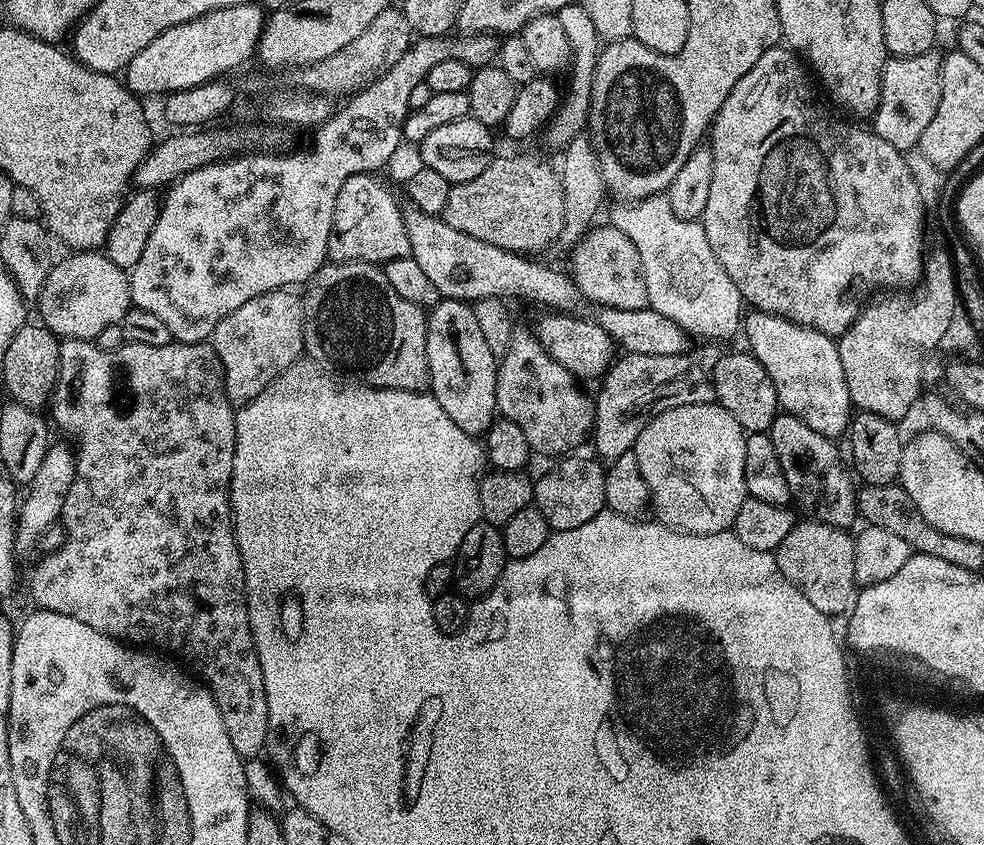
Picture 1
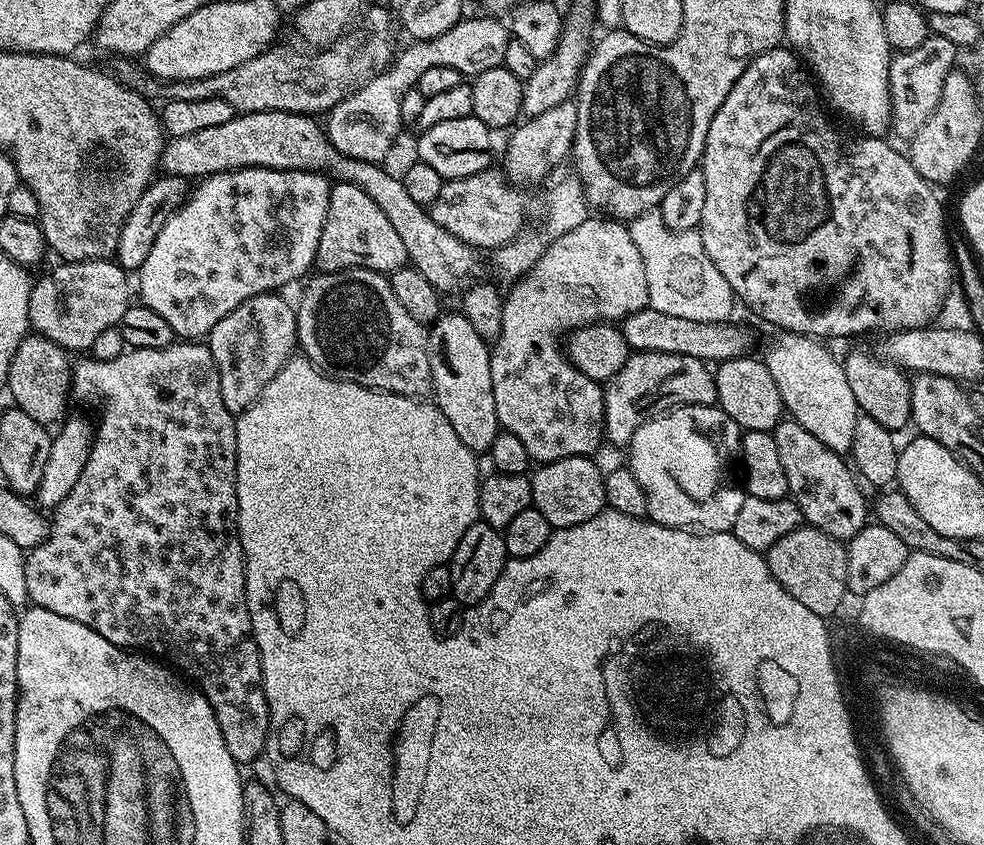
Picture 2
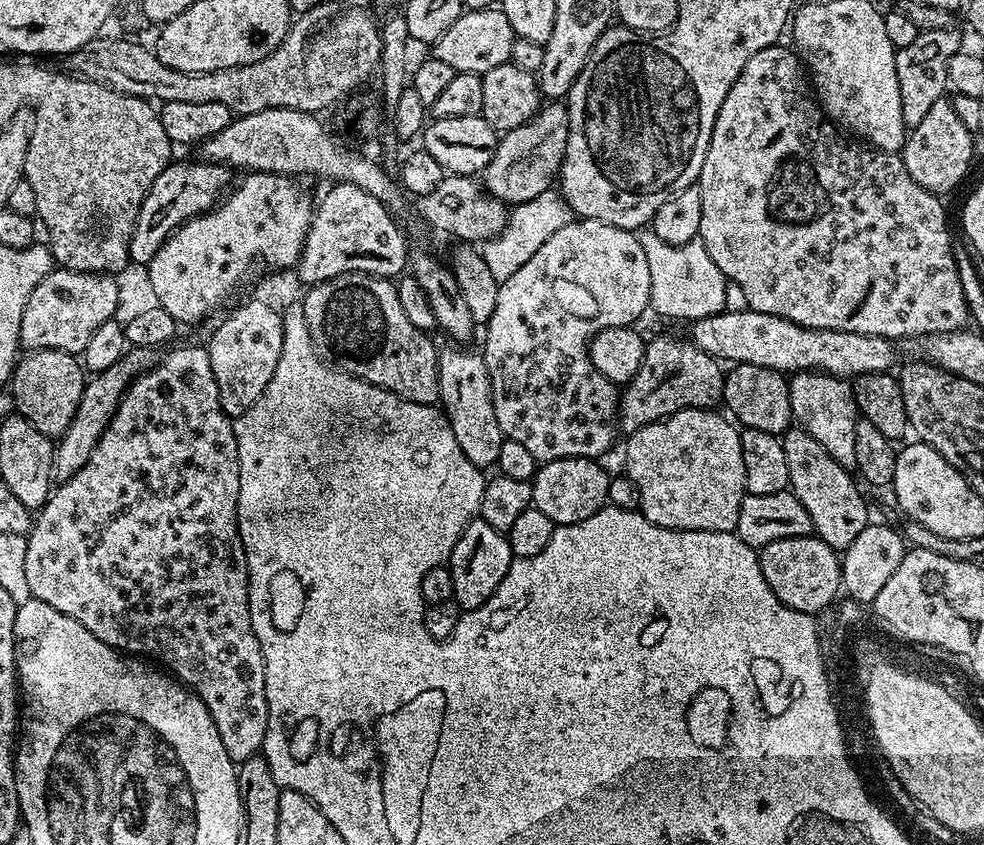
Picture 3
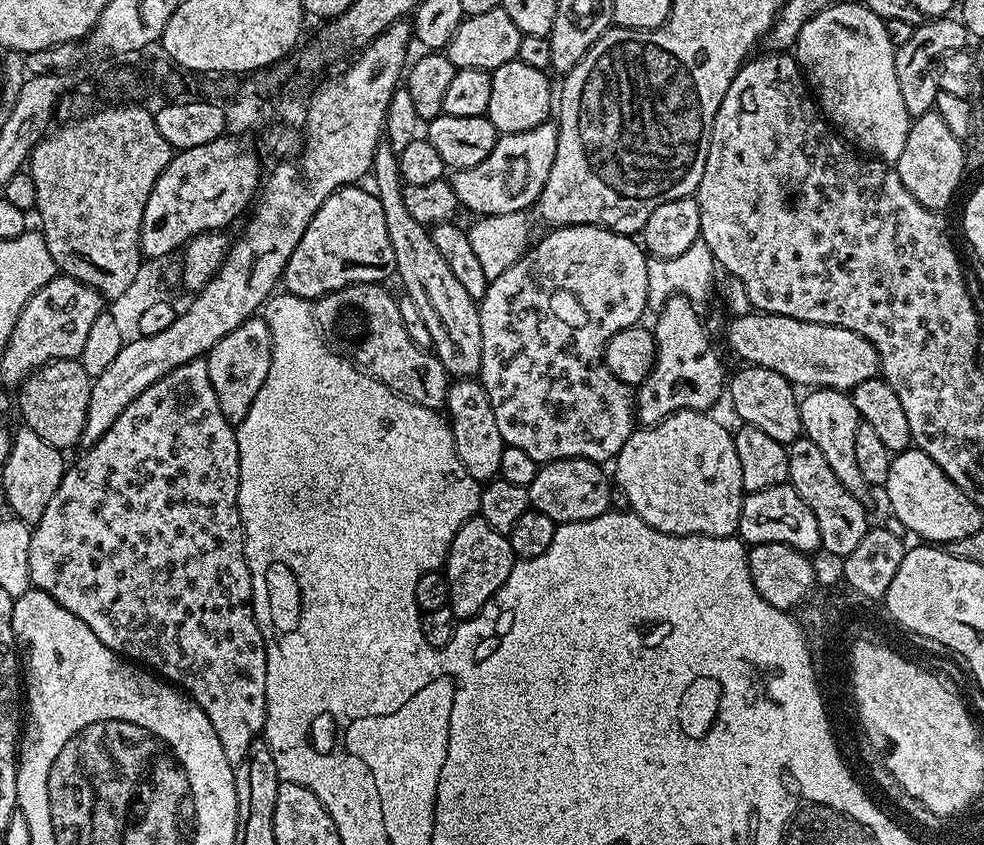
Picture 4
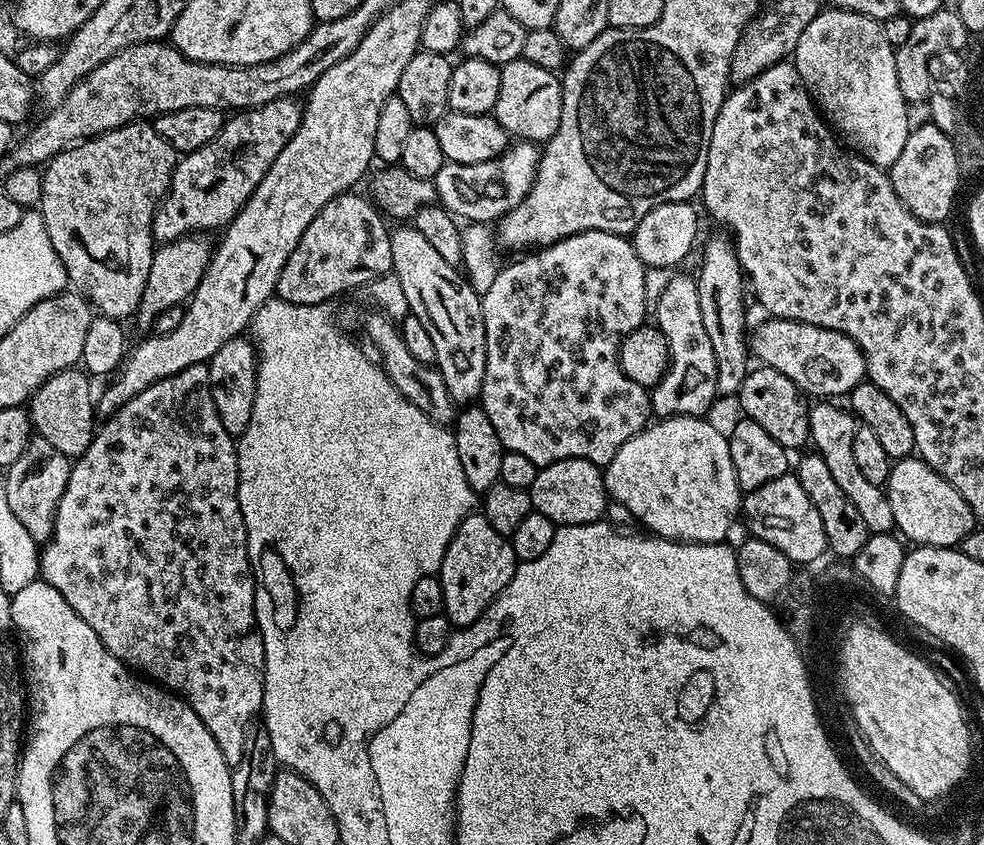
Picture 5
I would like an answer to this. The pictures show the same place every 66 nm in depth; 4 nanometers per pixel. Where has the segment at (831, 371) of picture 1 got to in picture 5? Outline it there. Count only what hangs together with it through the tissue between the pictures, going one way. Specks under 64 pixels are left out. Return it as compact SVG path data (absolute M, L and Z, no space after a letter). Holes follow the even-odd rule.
M816 402L809 407L808 421L810 434L808 435L811 447L820 455L822 462L826 462L831 476L838 481L838 486L848 495L850 502L858 509L862 522L866 522L869 533L892 532L896 527L894 510L890 510L888 493L881 485L870 482L858 470L854 458L854 434L858 421L847 407L839 408L836 402Z

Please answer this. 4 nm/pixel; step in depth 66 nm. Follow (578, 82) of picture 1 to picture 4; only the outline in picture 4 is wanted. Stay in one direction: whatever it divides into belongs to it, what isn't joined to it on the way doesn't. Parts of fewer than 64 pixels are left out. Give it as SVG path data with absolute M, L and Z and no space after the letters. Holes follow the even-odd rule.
M545 122L534 130L525 132L510 132L501 135L497 139L494 150L485 160L478 162L478 166L458 168L451 173L450 183L454 194L460 199L465 209L477 212L477 217L501 216L502 214L514 214L531 209L539 201L542 190L546 186L546 178L550 178L550 166L554 166L554 158L558 150L559 127L555 123Z

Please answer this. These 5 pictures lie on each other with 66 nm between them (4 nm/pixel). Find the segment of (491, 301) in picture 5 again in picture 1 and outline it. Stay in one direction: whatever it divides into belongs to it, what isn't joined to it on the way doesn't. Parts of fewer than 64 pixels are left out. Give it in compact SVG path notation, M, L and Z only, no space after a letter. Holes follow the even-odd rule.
M611 226L585 231L571 249L570 275L587 300L594 304L614 306L618 310L638 310L649 307L646 278L634 243ZM517 331L510 342L510 350L499 357L496 370L496 410L503 419L514 422L526 434L526 442L533 453L560 458L572 454L583 440L592 435L596 410L591 395L584 396L577 377L558 366L531 331Z

